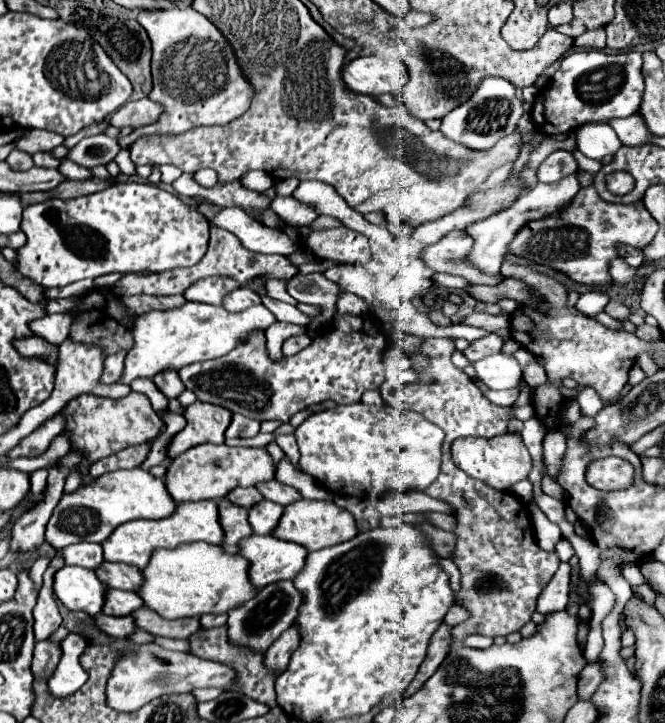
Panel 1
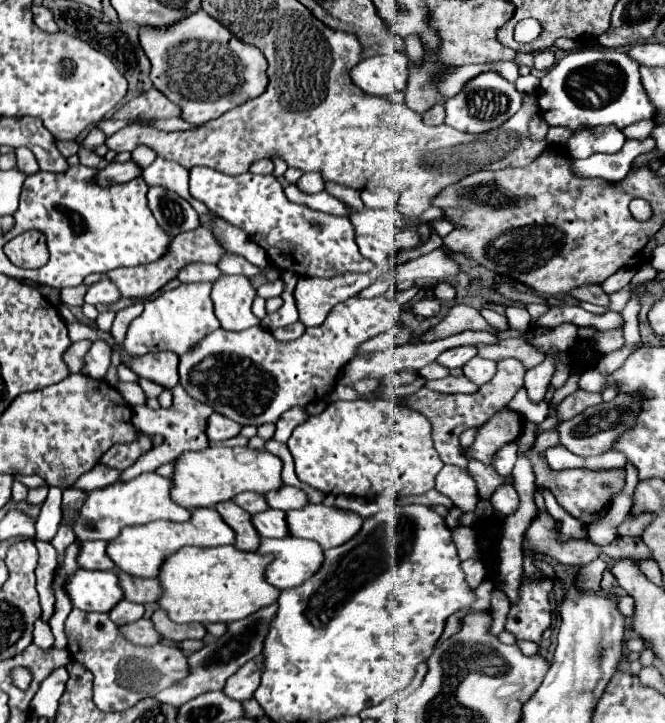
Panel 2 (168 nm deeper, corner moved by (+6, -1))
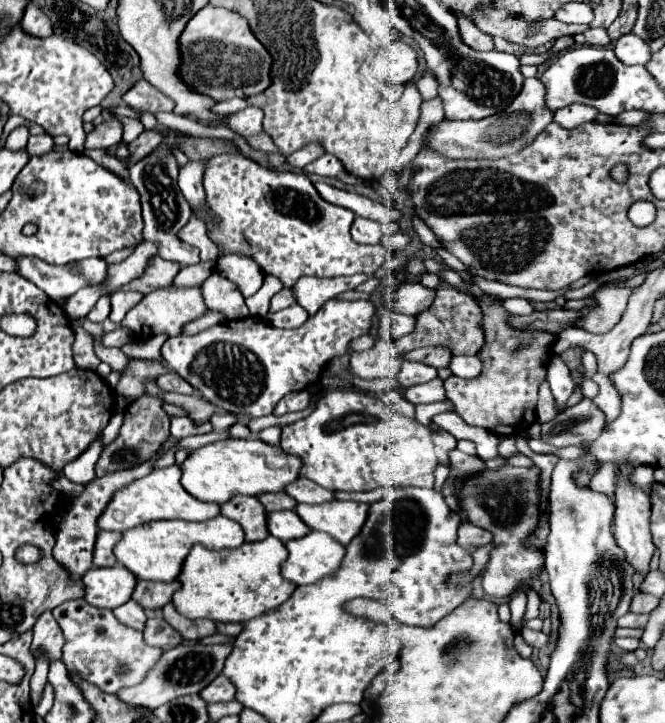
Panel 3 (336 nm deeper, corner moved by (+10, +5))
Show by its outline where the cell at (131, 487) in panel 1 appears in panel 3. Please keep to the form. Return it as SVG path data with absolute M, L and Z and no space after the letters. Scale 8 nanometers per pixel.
M170 465L164 469L154 469L144 479L136 479L128 483L124 489L116 491L112 501L106 505L104 515L100 515L98 529L106 531L126 531L136 525L158 521L158 519L186 519L186 521L206 521L220 513L216 503L204 503L194 499L186 489L180 485L180 467Z

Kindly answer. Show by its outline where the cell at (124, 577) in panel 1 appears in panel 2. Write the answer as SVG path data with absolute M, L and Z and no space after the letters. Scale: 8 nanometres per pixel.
M118 571L120 575L120 585L124 589L124 597L132 603L154 603L162 597L162 585L158 579L140 579L140 577L132 577L132 575L124 575L122 571Z

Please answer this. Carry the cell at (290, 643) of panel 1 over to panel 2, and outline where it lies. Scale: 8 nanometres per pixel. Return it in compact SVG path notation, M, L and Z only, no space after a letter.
M252 659L228 677L222 693L242 703L252 697L252 693L256 691L256 683L260 683L260 667L256 667L256 661Z

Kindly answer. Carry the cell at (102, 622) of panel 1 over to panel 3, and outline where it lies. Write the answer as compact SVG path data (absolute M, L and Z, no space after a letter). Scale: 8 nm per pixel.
M148 619L144 627L144 639L152 647L160 647L164 651L180 645L182 637L176 633L164 619Z

